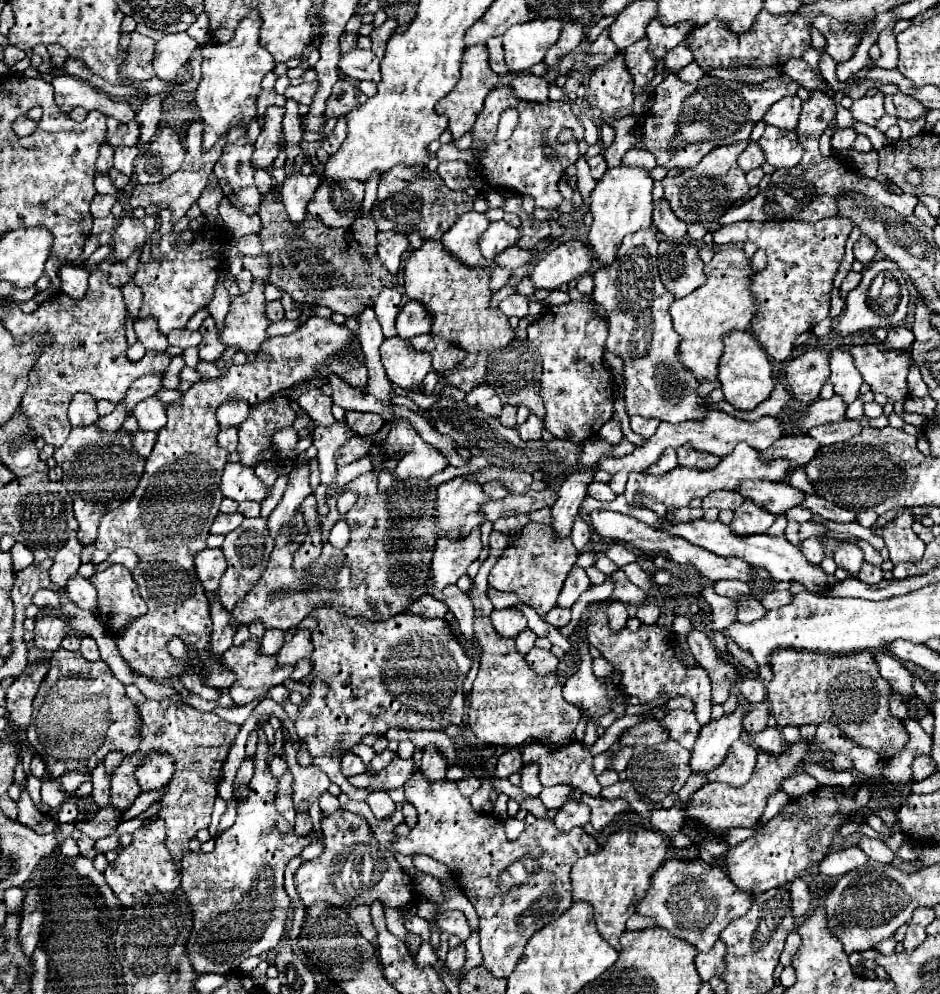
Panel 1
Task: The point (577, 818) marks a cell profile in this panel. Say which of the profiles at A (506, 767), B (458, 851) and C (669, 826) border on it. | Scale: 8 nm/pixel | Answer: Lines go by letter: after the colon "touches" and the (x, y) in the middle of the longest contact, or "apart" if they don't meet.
A: apart
B: touches (560, 828)
C: apart

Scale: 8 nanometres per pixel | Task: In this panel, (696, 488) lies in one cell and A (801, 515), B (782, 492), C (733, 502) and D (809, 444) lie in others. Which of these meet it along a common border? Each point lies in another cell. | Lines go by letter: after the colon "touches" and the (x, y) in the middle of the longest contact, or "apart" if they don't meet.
A: apart
B: touches (760, 479)
C: touches (720, 490)
D: touches (778, 458)

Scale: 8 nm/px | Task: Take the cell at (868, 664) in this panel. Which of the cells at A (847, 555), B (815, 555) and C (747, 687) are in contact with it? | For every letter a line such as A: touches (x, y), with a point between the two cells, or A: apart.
A: apart
B: apart
C: touches (766, 691)

